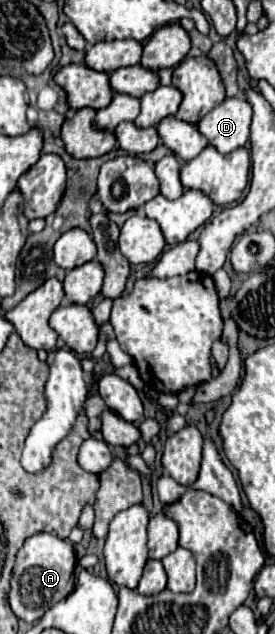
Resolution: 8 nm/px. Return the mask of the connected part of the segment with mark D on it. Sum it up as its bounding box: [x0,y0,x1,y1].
[198,97,252,153]

